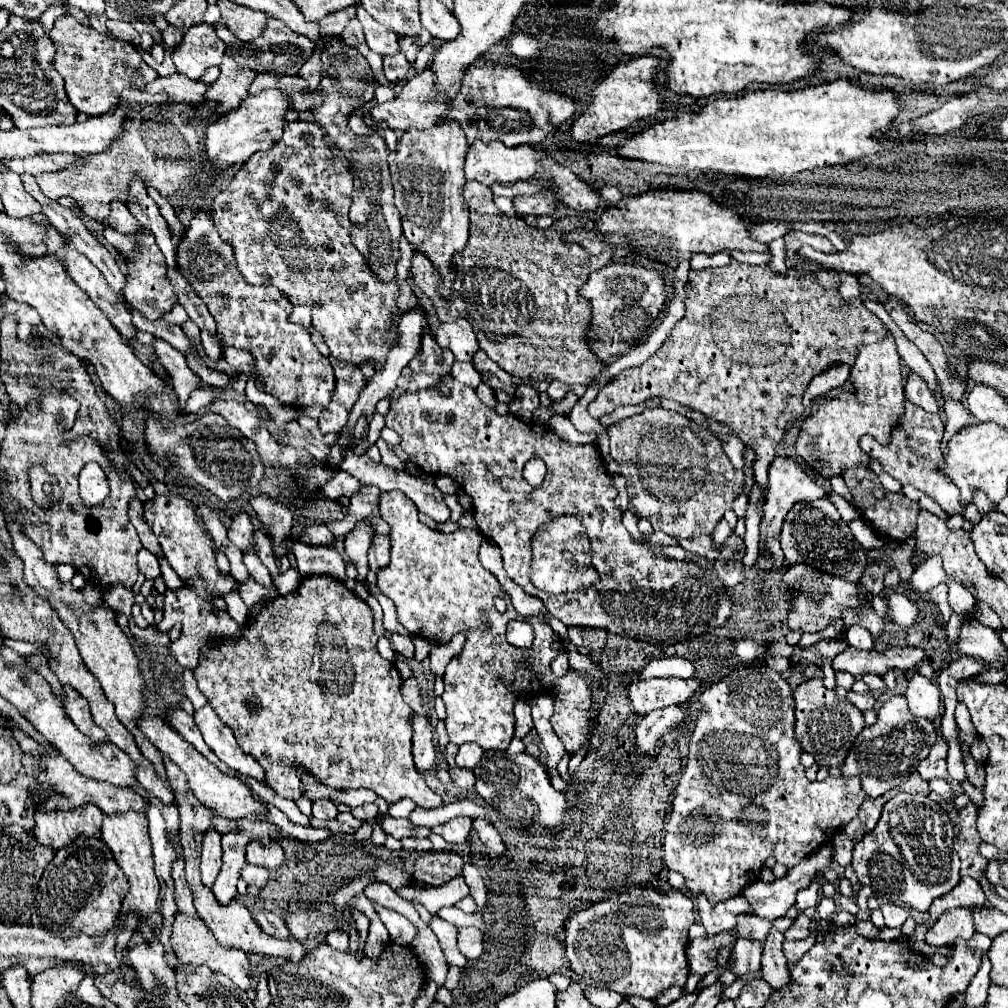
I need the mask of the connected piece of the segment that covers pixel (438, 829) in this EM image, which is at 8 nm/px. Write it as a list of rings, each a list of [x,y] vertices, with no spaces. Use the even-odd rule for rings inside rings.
[[[458,816],[458,818],[452,818],[450,822],[446,822],[444,826],[434,826],[432,828],[434,834],[440,834],[450,844],[466,842],[470,830],[472,830],[472,820],[468,816]]]

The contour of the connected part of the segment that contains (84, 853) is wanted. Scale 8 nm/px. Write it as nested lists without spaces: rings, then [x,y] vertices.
[[[96,836],[78,838],[74,844],[60,848],[54,860],[48,864],[46,872],[42,874],[30,922],[46,928],[48,932],[60,938],[78,936],[80,932],[88,936],[98,936],[118,928],[116,930],[116,958],[122,964],[122,952],[126,950],[134,930],[138,928],[136,912],[124,916],[124,928],[118,926],[122,920],[120,916],[122,900],[128,888],[130,888],[128,878],[116,864],[110,848],[102,842],[102,838],[96,838]]]

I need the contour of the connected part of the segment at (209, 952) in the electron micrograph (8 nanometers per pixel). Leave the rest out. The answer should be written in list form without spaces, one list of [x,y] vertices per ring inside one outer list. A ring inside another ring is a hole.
[[[182,856],[172,862],[172,880],[174,880],[174,900],[176,900],[178,912],[174,914],[176,920],[172,924],[170,944],[172,944],[172,950],[176,952],[176,956],[180,958],[180,962],[184,962],[184,964],[208,964],[214,972],[220,972],[220,974],[228,976],[238,988],[248,990],[250,988],[248,956],[238,948],[226,948],[226,946],[218,944],[218,940],[214,940],[214,934],[210,932],[210,928],[206,928],[206,922],[198,916],[196,908],[192,906],[190,888],[188,888],[186,878],[184,878],[184,860],[182,860]]]

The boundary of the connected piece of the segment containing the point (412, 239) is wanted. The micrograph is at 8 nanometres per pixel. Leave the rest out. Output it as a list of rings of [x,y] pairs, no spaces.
[[[444,116],[442,122],[438,122],[436,126],[428,128],[428,130],[406,130],[398,142],[398,150],[396,150],[396,158],[390,164],[390,176],[392,176],[392,184],[394,184],[394,194],[396,194],[396,208],[400,210],[402,216],[402,226],[404,226],[404,236],[410,242],[410,246],[416,252],[422,252],[432,266],[440,272],[442,282],[438,284],[438,296],[442,300],[450,300],[450,288],[454,282],[454,256],[458,252],[464,250],[466,242],[468,242],[468,212],[464,208],[464,200],[462,200],[462,186],[466,184],[464,178],[464,156],[466,156],[466,136],[464,130],[460,128],[460,124],[456,120],[450,120],[448,116]]]

